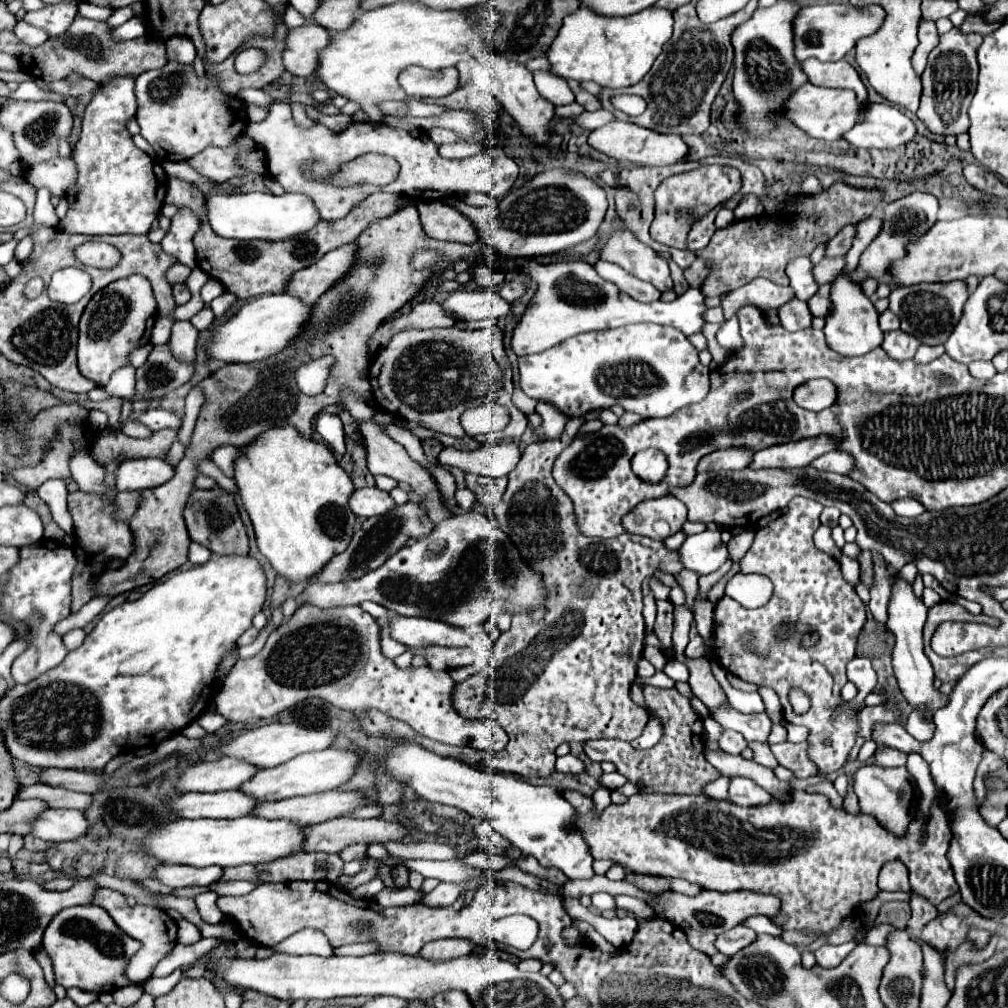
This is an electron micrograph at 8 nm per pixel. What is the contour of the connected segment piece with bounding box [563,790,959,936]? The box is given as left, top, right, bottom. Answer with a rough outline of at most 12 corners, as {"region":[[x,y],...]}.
{"region":[[635,794],[595,814],[595,860],[775,894],[829,934],[901,860],[931,904],[959,890],[939,798],[895,838],[823,794],[741,808]]}

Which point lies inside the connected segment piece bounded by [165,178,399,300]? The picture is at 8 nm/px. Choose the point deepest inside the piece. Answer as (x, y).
(247, 269)

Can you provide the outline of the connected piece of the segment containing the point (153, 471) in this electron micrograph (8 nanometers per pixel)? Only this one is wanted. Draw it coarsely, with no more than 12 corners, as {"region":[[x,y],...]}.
{"region":[[131,458],[117,468],[117,490],[165,484],[175,470],[159,458]]}

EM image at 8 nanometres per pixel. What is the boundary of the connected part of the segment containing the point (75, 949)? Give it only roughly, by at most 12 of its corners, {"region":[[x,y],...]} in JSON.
{"region":[[95,904],[61,910],[43,934],[55,982],[129,984],[139,942]]}

